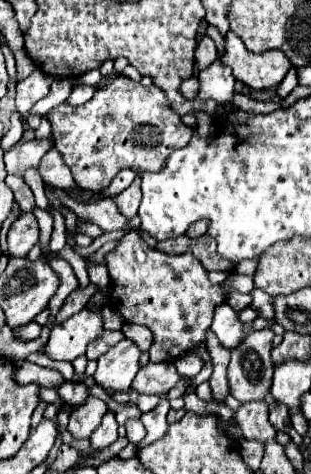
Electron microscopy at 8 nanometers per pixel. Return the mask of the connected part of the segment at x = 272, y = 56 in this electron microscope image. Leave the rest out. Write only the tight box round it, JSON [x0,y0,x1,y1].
[220,31,290,91]

